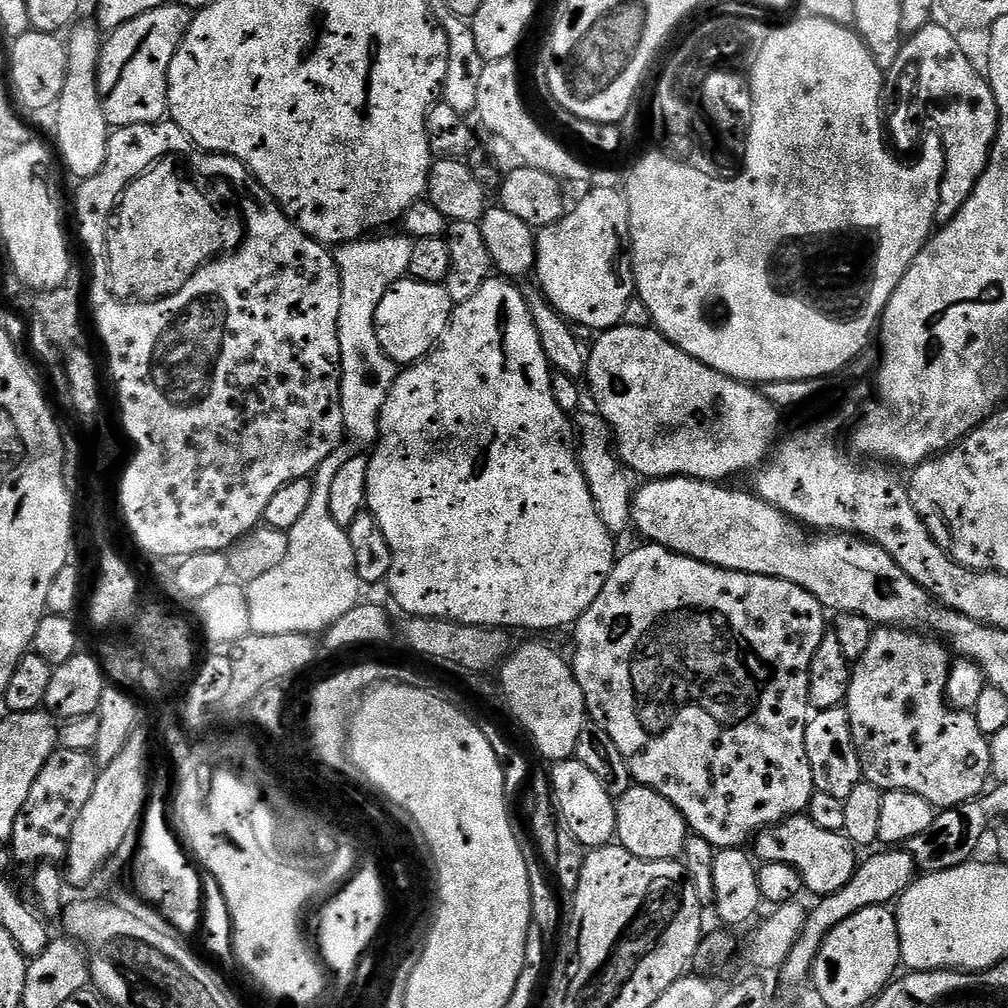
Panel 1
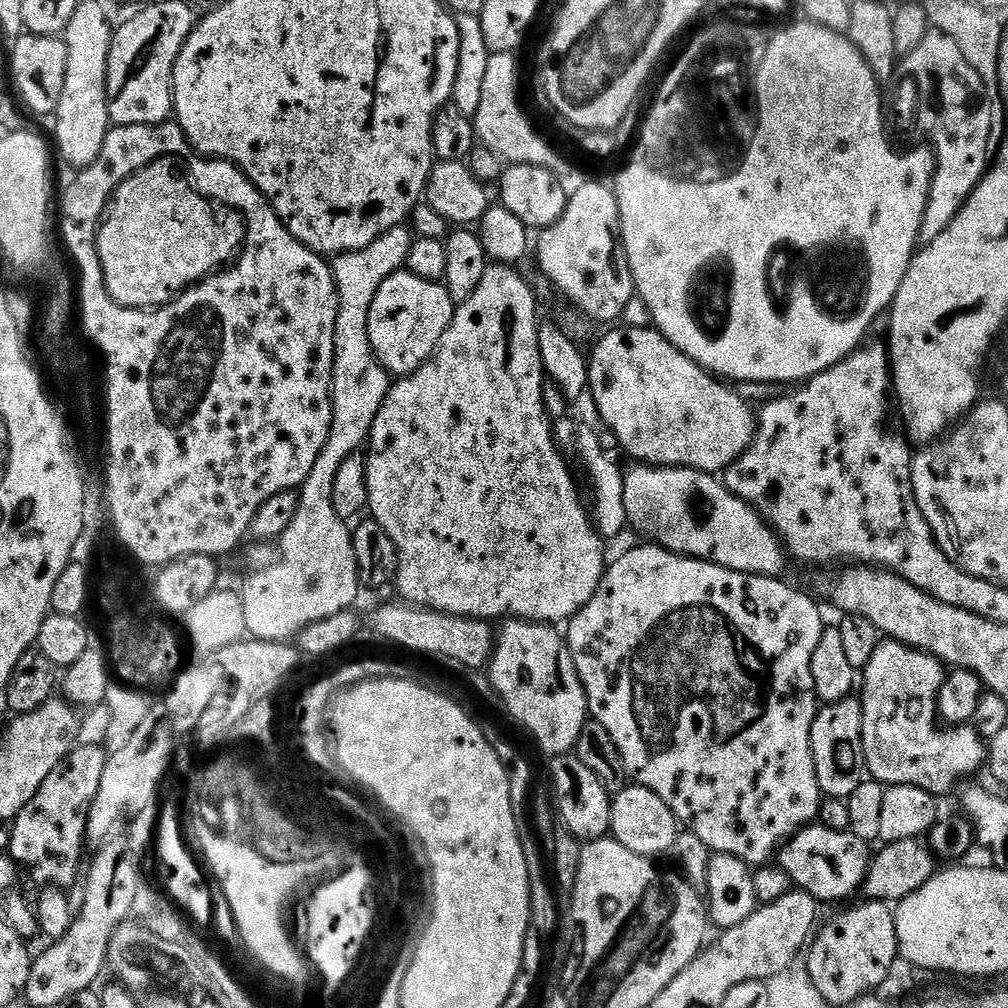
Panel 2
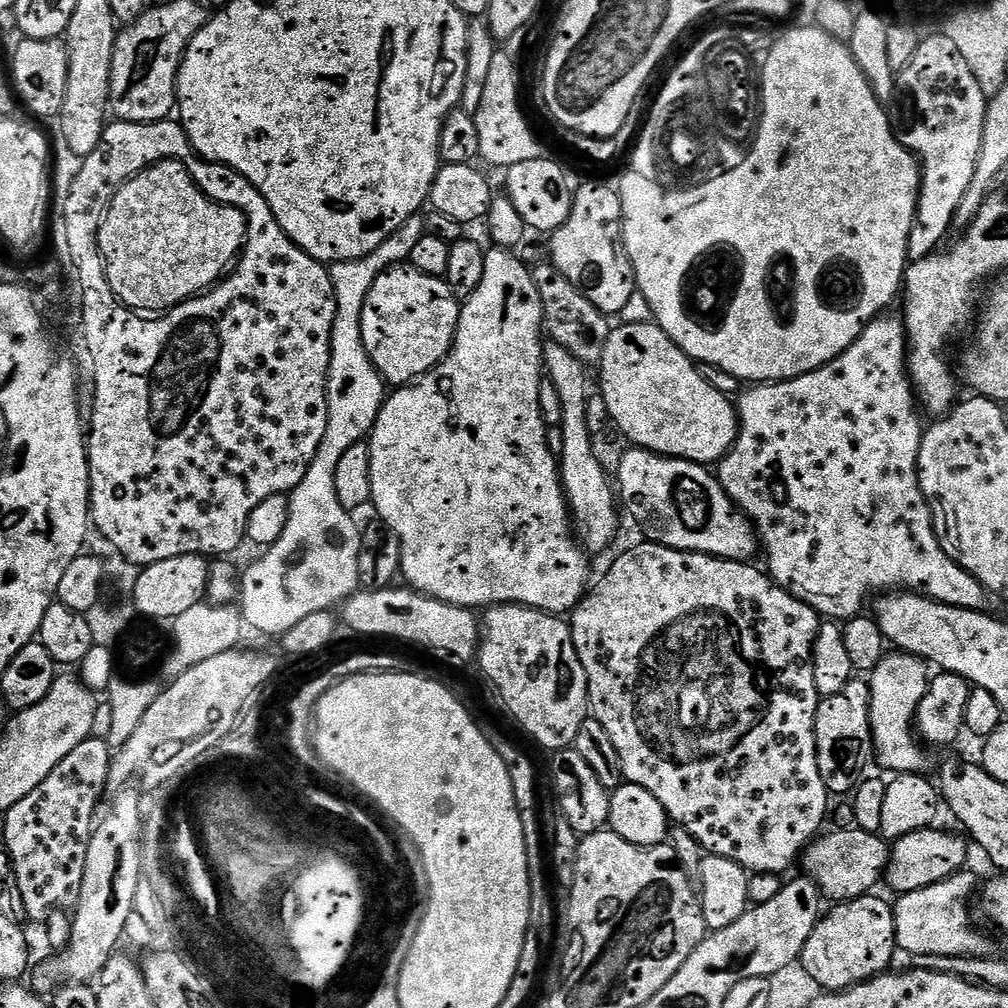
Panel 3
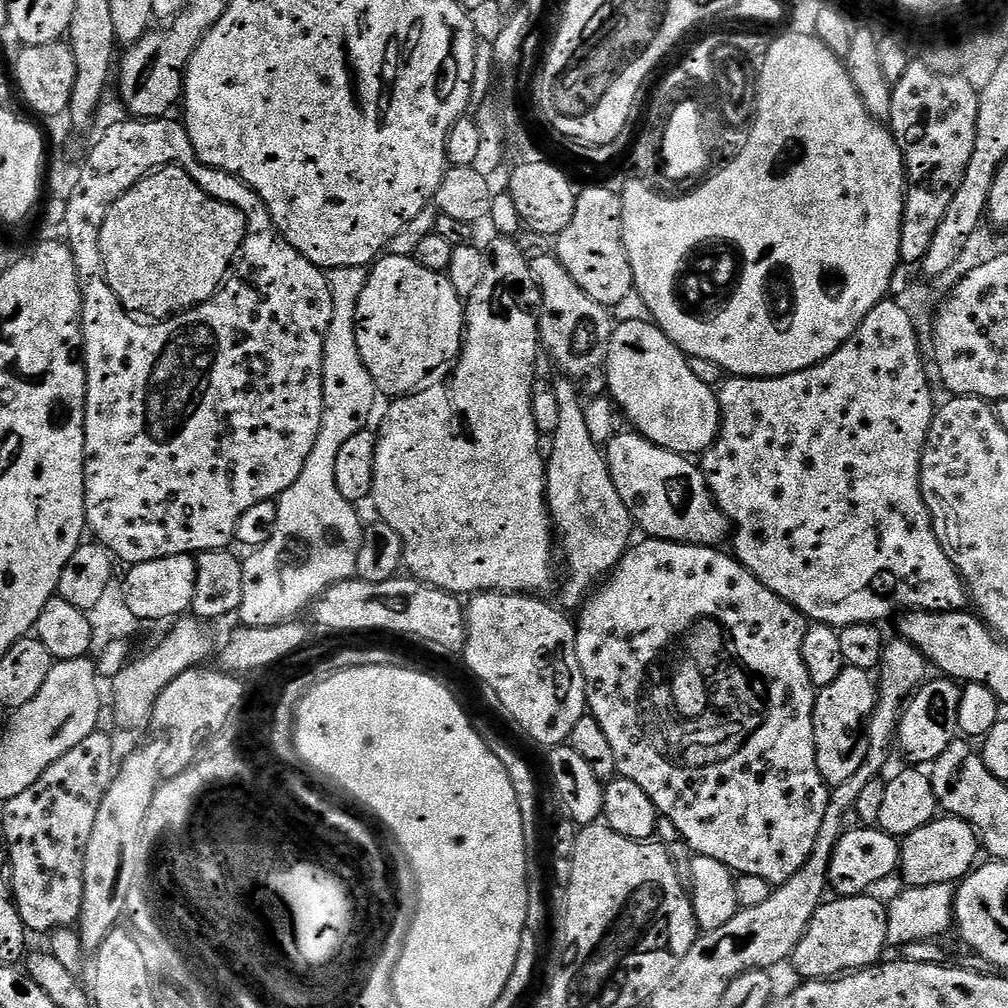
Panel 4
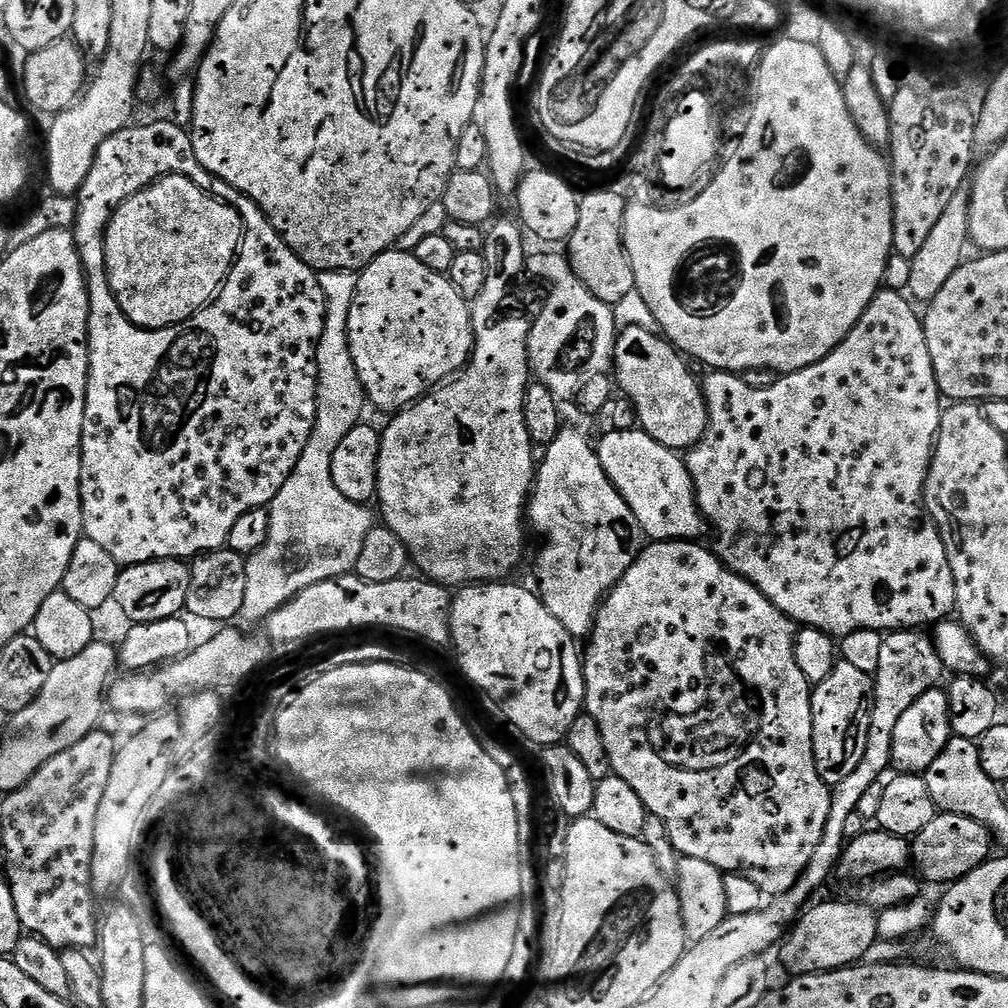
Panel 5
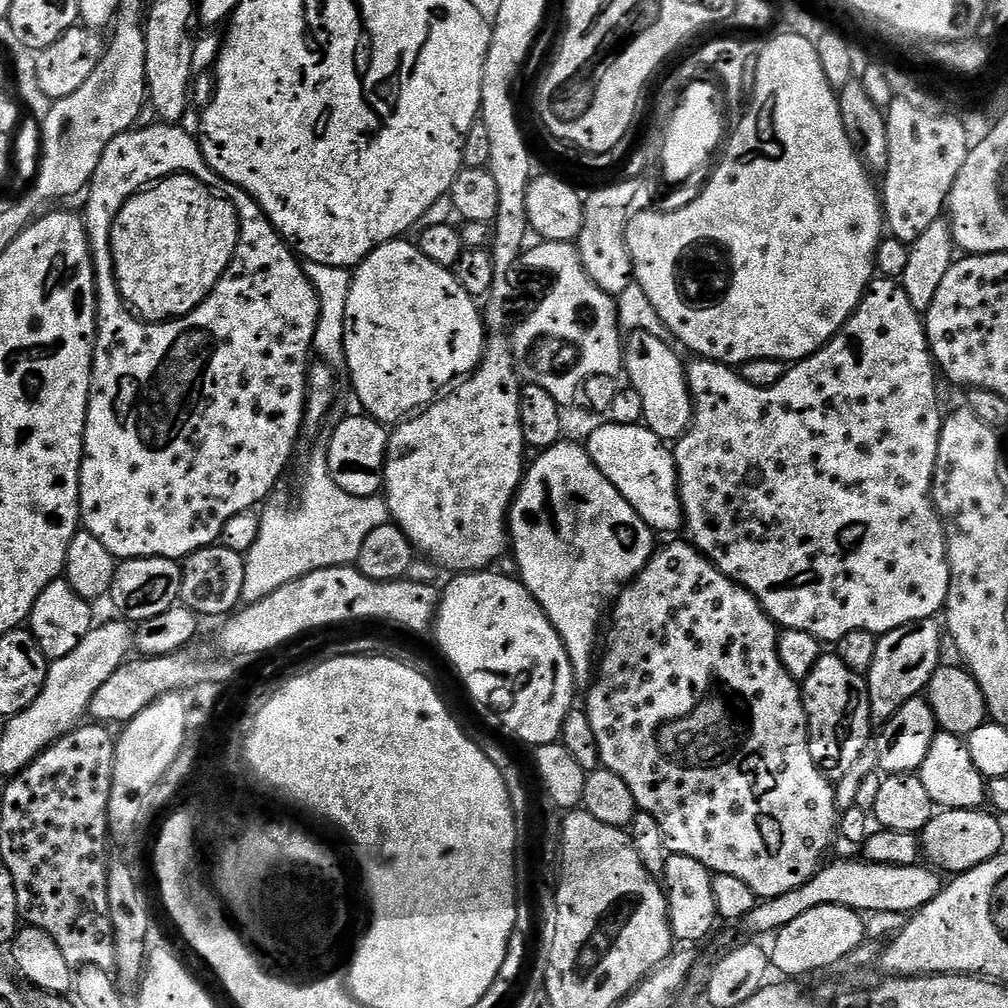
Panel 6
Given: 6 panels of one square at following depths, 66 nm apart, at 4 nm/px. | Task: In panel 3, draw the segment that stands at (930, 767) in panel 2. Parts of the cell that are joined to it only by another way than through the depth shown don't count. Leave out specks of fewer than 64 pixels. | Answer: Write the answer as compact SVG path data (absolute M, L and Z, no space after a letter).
M892 650L885 654L878 662L878 666L870 673L870 687L872 697L870 698L870 726L872 727L872 751L875 763L880 763L888 774L903 774L915 776L928 771L928 756L923 752L921 741L914 731L916 722L916 711L922 702L922 698L928 689L930 679L930 668L925 661L918 656L909 656L907 652Z

